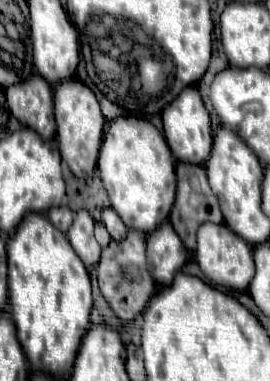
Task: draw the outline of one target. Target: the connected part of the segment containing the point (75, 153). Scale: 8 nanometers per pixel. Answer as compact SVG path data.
M68 79L54 87L54 117L56 117L56 137L62 159L68 163L70 171L78 179L92 177L96 169L96 159L104 135L104 115L94 93L78 79Z

